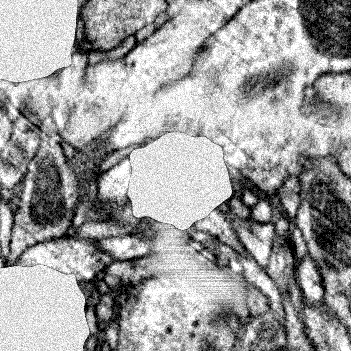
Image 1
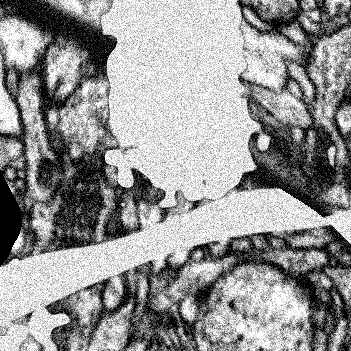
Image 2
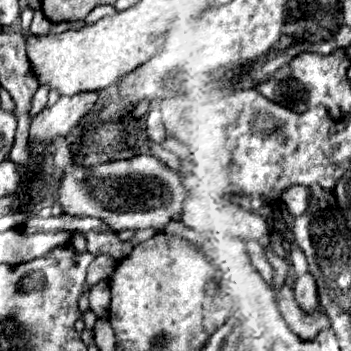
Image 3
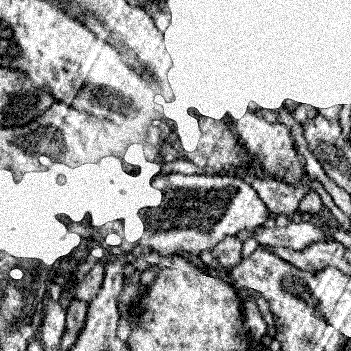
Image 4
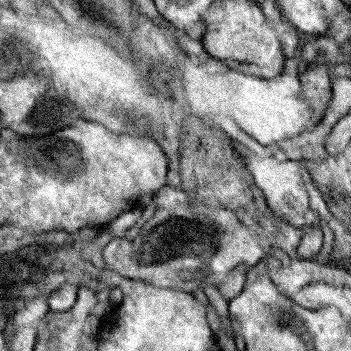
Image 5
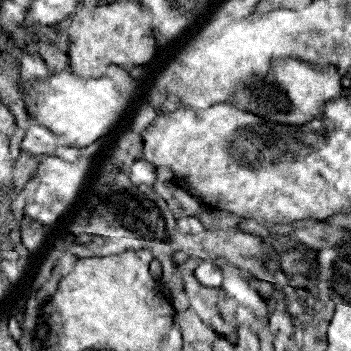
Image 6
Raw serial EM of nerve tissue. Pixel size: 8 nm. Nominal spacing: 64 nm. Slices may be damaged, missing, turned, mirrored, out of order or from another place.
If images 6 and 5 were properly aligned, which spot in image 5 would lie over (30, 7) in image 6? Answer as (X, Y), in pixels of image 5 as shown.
(322, 16)

